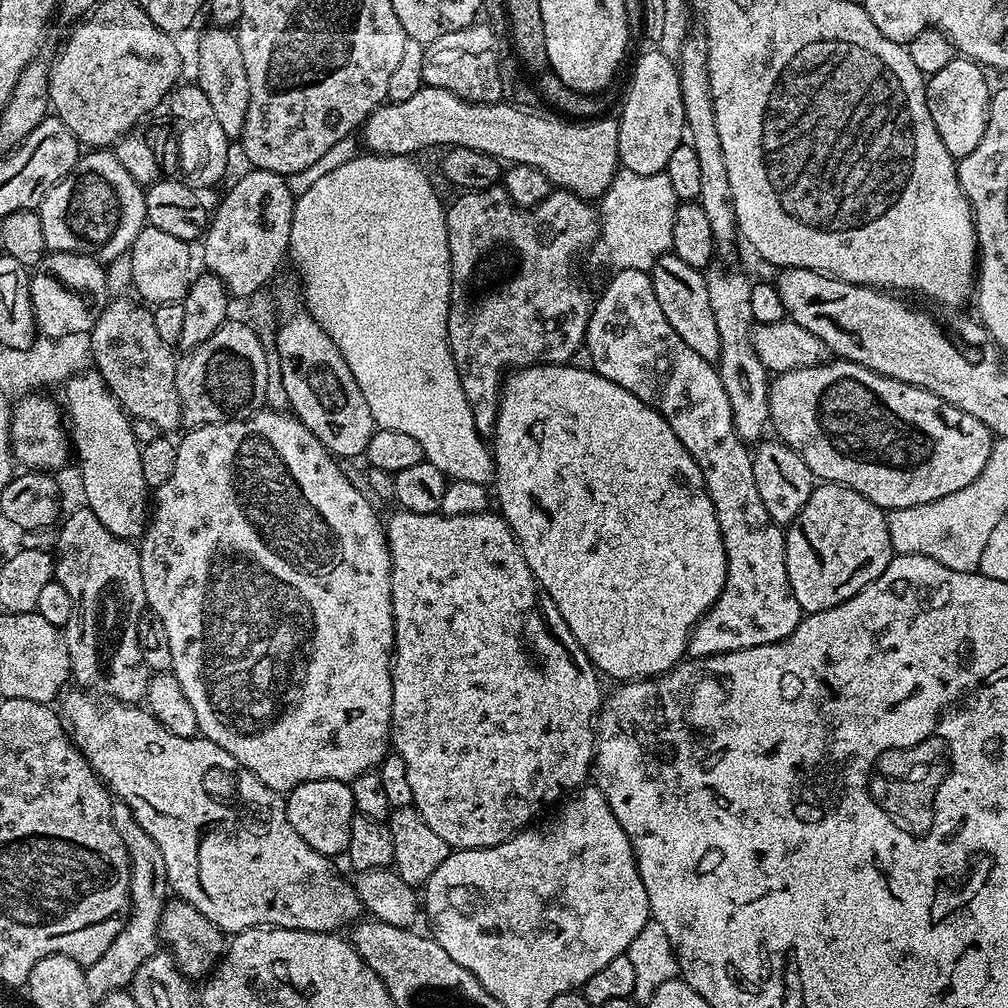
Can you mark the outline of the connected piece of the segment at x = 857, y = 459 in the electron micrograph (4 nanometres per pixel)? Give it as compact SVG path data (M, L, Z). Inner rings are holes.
M839 358L833 359L831 362L821 362L814 366L795 368L789 372L779 373L771 381L768 390L768 415L771 427L773 429L776 427L775 435L793 448L802 458L802 462L806 462L806 466L810 466L812 475L817 481L846 484L885 510L905 508L906 506L922 506L926 502L946 498L946 494L954 494L954 490L962 490L966 486L970 486L970 482L974 482L982 474L982 470L992 454L994 443L994 433L982 422L978 422L978 418L974 418L974 414L966 414L962 410L950 406L950 402L946 402L918 386L910 386L898 382L894 378L880 376L877 372L871 372L869 368L863 368L852 364L849 360Z

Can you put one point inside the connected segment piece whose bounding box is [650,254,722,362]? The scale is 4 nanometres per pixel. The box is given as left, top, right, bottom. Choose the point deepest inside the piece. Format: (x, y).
(682, 290)

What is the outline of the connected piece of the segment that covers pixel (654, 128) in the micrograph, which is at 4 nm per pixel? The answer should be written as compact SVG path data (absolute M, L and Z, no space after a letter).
M657 50L642 53L632 68L628 93L624 96L618 119L618 154L622 167L634 174L658 174L665 171L674 150L678 150L678 146L686 140L677 62L670 61Z

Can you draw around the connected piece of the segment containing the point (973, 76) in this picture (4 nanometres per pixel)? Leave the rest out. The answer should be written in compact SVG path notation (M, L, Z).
M957 58L951 60L938 74L927 77L926 102L930 118L934 118L934 130L954 157L970 154L982 142L988 125L988 107L992 101L993 89L988 88L985 69L975 60Z

